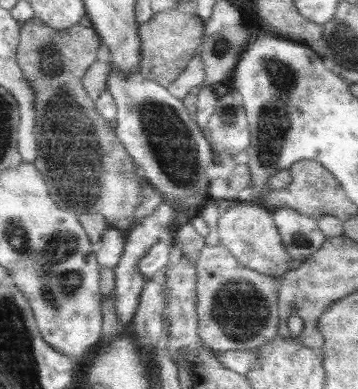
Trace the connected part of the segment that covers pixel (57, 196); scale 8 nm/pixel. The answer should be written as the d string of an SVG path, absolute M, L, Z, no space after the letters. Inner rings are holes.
M33 17L22 26L19 40L16 60L34 95L36 150L44 152L34 166L42 172L50 198L58 208L77 215L99 212L112 228L126 232L148 182L118 140L114 124L98 114L82 85L88 68L97 61L100 36L82 24L54 31Z

